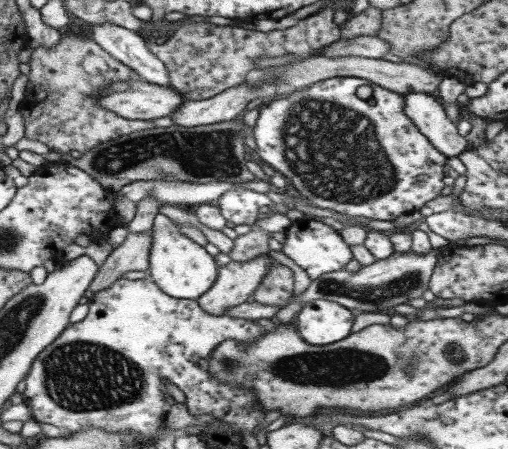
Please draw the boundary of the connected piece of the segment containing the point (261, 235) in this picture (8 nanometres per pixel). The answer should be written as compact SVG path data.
M253 229L246 234L239 235L234 240L229 258L234 262L248 262L262 255L268 255L271 233L263 229Z

